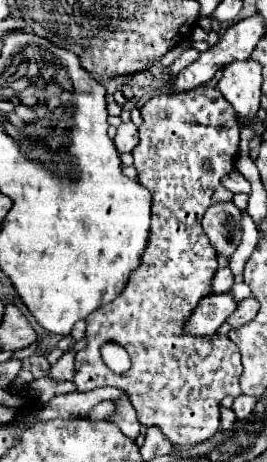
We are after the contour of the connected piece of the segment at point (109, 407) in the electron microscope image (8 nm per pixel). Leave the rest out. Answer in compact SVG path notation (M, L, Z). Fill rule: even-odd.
M104 400L104 402L100 402L98 406L94 406L90 412L88 412L88 418L92 420L92 422L108 422L110 420L110 416L114 416L116 414L116 402L114 400Z

